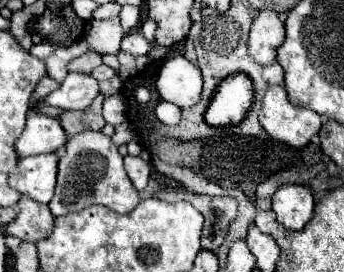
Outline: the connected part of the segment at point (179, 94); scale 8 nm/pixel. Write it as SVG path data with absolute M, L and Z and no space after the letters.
M183 56L169 58L159 76L157 76L157 92L165 102L173 102L179 108L191 108L201 98L201 72L195 64L185 60Z

